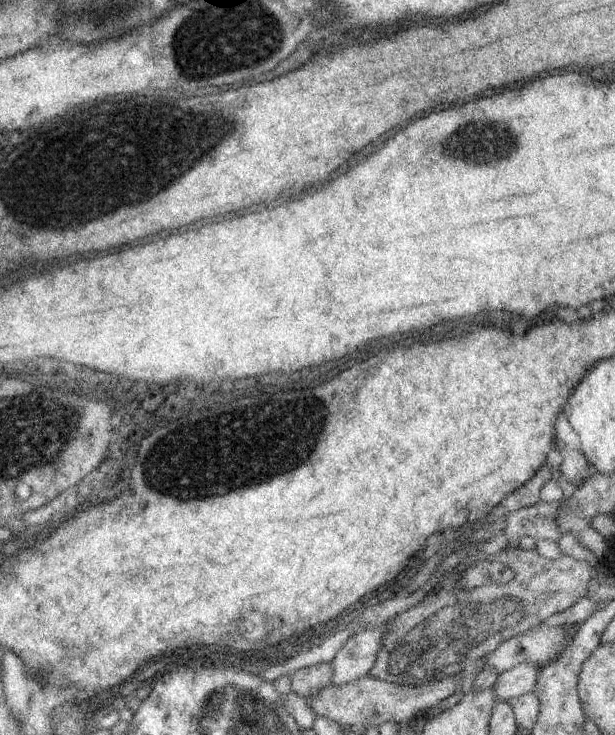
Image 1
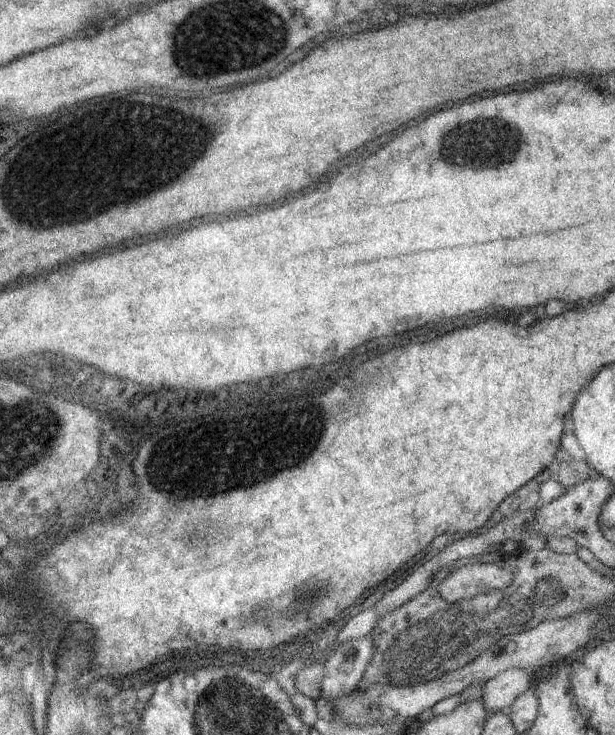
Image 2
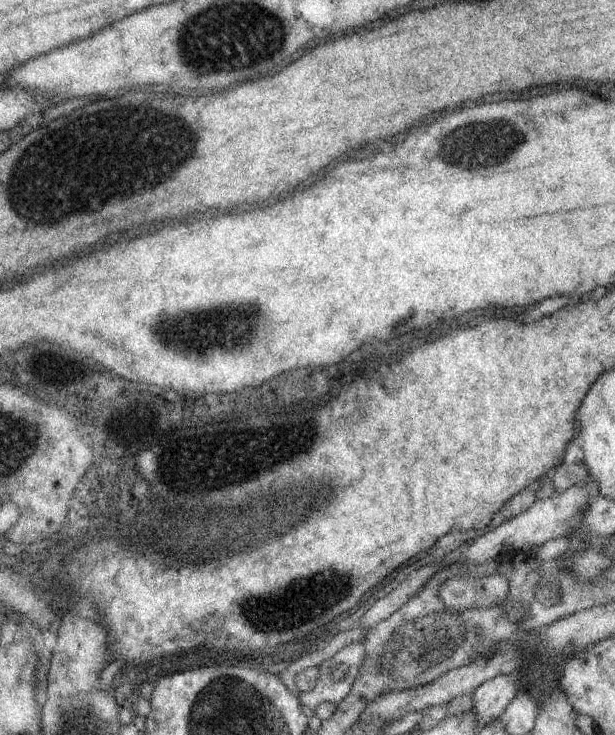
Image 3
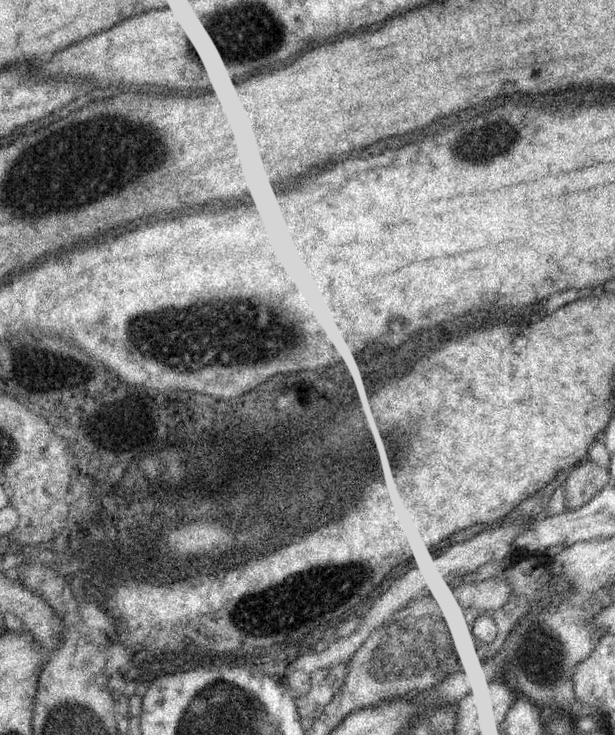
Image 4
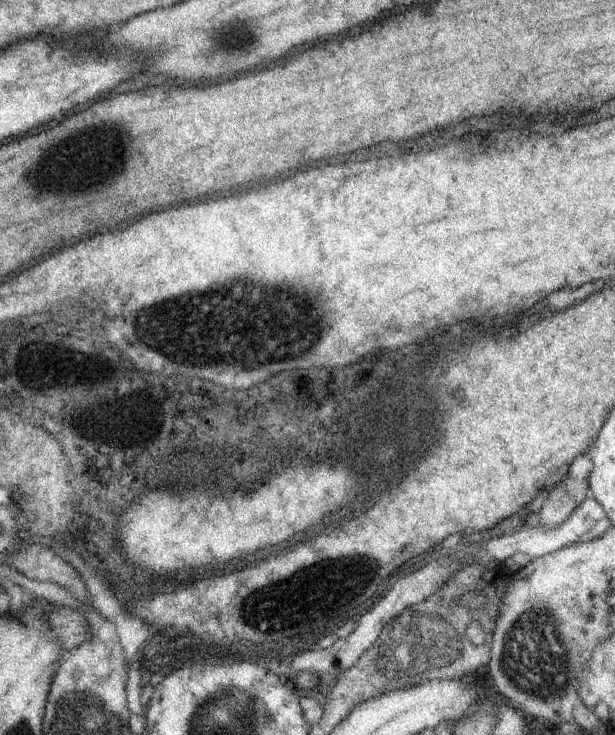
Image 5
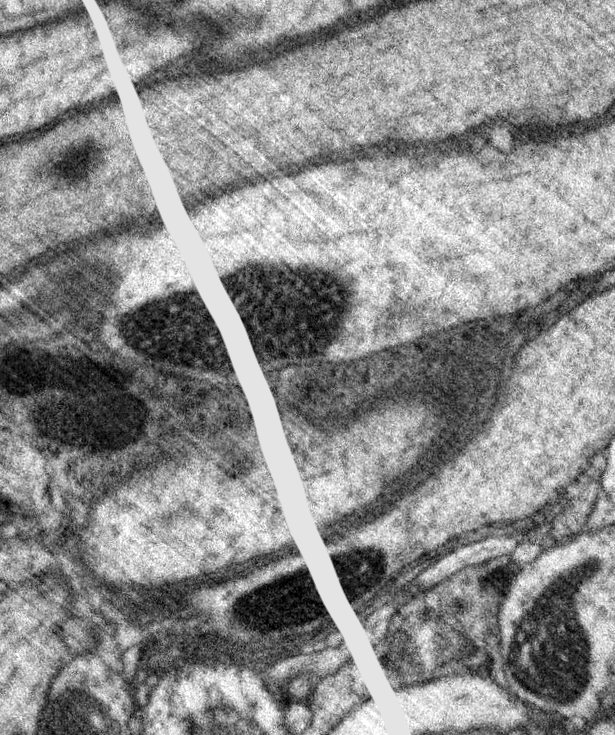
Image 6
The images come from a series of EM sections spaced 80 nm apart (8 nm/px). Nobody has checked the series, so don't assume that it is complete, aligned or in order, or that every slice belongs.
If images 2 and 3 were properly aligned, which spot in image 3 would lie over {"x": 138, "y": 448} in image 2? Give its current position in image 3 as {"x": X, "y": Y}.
{"x": 138, "y": 448}

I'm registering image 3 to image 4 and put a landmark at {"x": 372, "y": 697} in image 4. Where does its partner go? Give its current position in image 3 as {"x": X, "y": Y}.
{"x": 378, "y": 694}

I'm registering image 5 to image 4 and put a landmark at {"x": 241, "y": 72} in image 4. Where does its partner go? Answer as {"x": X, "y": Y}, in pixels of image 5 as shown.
{"x": 234, "y": 75}

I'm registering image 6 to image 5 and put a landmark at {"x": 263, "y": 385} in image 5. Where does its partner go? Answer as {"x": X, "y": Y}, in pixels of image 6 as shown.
{"x": 273, "y": 381}

